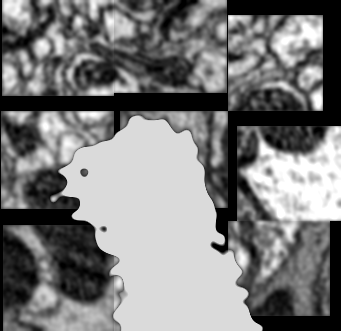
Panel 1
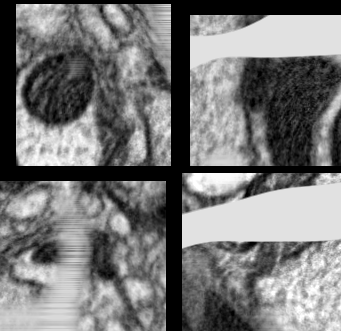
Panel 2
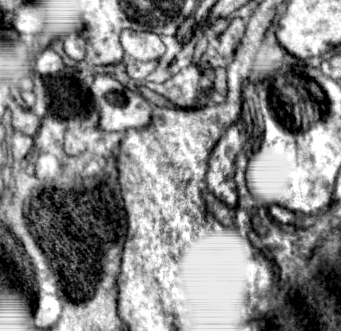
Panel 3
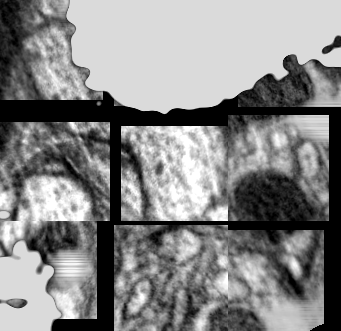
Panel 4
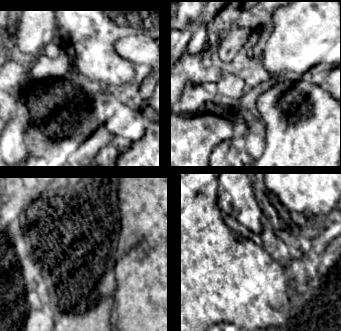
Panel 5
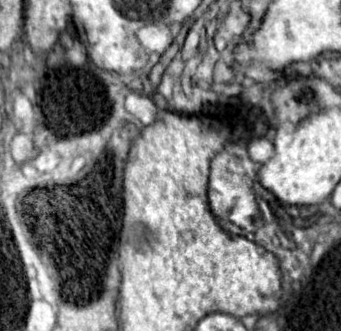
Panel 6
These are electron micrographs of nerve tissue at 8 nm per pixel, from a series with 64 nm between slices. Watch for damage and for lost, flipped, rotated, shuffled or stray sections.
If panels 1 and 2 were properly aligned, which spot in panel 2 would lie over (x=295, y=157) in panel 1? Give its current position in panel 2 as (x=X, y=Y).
(x=61, y=131)

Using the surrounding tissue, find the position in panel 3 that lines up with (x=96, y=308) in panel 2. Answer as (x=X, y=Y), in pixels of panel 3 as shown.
(x=64, y=150)

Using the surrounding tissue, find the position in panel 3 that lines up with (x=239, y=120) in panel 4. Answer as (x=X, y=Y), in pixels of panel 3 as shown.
(x=87, y=188)

